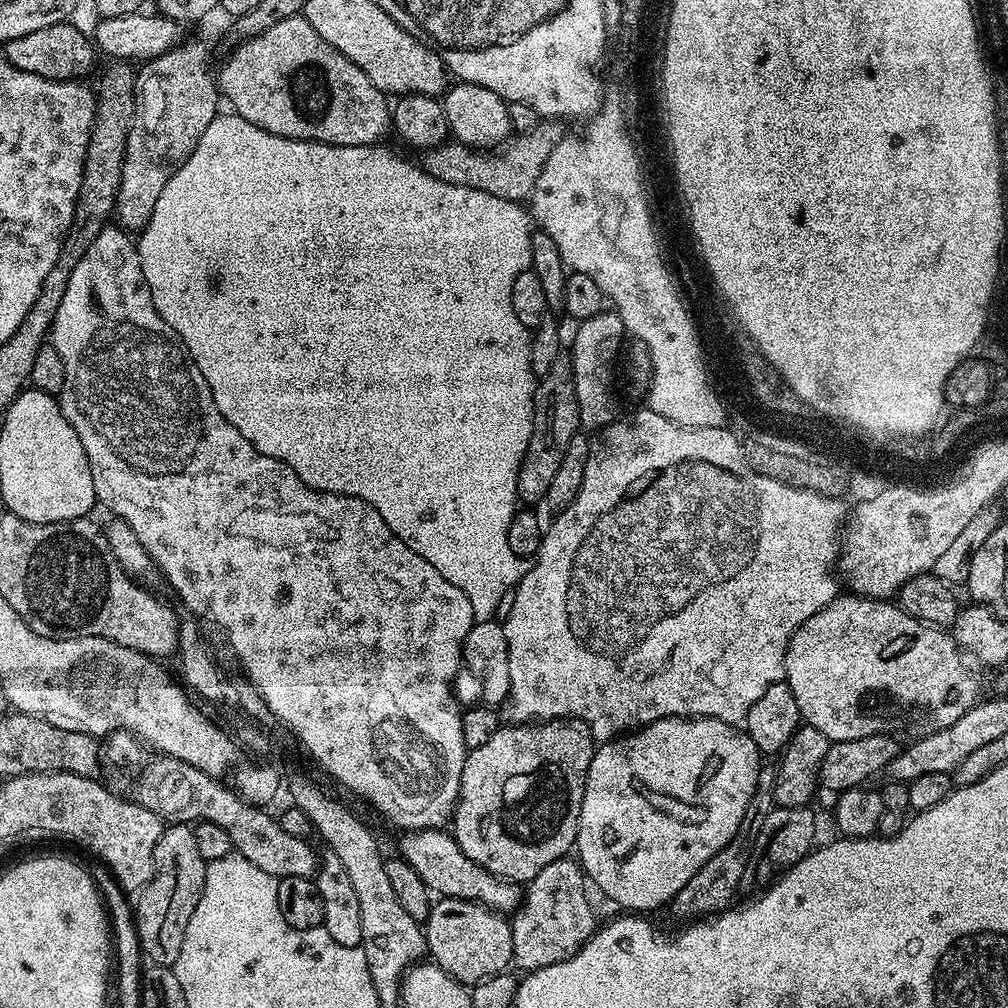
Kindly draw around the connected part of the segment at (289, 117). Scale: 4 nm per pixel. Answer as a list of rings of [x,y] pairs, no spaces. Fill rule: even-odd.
[[[303,15],[291,16],[270,26],[266,34],[258,34],[244,41],[235,49],[236,53],[218,72],[218,88],[223,99],[232,103],[231,111],[246,118],[254,126],[270,134],[278,134],[291,140],[316,140],[319,144],[338,146],[376,146],[390,132],[392,113],[390,100],[380,91],[350,58],[343,56],[330,42],[326,42],[310,26]]]

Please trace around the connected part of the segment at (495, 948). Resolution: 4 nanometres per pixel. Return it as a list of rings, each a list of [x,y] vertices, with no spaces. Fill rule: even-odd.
[[[437,899],[422,927],[431,963],[446,970],[446,974],[465,986],[489,980],[513,963],[512,925],[501,913],[493,912],[485,904],[475,904],[469,900]]]

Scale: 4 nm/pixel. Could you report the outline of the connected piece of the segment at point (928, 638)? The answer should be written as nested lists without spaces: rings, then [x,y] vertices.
[[[837,595],[835,600],[831,600],[826,607],[818,610],[818,614],[814,614],[814,618],[806,618],[806,622],[802,622],[802,626],[798,626],[798,630],[794,630],[788,643],[784,659],[784,680],[794,694],[794,702],[798,702],[800,718],[804,724],[814,726],[814,730],[822,730],[822,734],[826,734],[829,742],[857,740],[867,736],[895,733],[895,728],[900,728],[904,724],[903,718],[900,717],[904,711],[920,712],[923,708],[928,708],[928,716],[921,718],[921,729],[919,730],[921,733],[927,734],[937,732],[939,728],[954,726],[954,722],[958,722],[958,718],[962,718],[962,714],[969,712],[978,703],[981,699],[980,680],[964,665],[965,657],[962,655],[961,649],[945,629],[932,627],[922,621],[915,620],[910,614],[904,612],[903,608],[888,600],[870,600],[867,596],[847,595]]]

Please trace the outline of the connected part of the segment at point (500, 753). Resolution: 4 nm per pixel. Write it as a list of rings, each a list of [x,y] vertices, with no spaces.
[[[549,720],[539,726],[532,722],[515,726],[502,726],[494,734],[494,738],[490,738],[490,742],[485,742],[484,745],[471,749],[462,766],[460,797],[456,799],[456,809],[453,810],[450,821],[450,835],[455,838],[462,854],[466,858],[470,858],[470,862],[485,868],[490,874],[494,874],[503,880],[510,880],[517,886],[527,885],[528,881],[538,874],[542,874],[542,870],[546,870],[546,866],[550,866],[550,862],[565,859],[573,851],[576,842],[584,787],[588,781],[588,771],[590,770],[593,751],[592,731],[581,720],[572,720],[571,722],[568,720]]]

